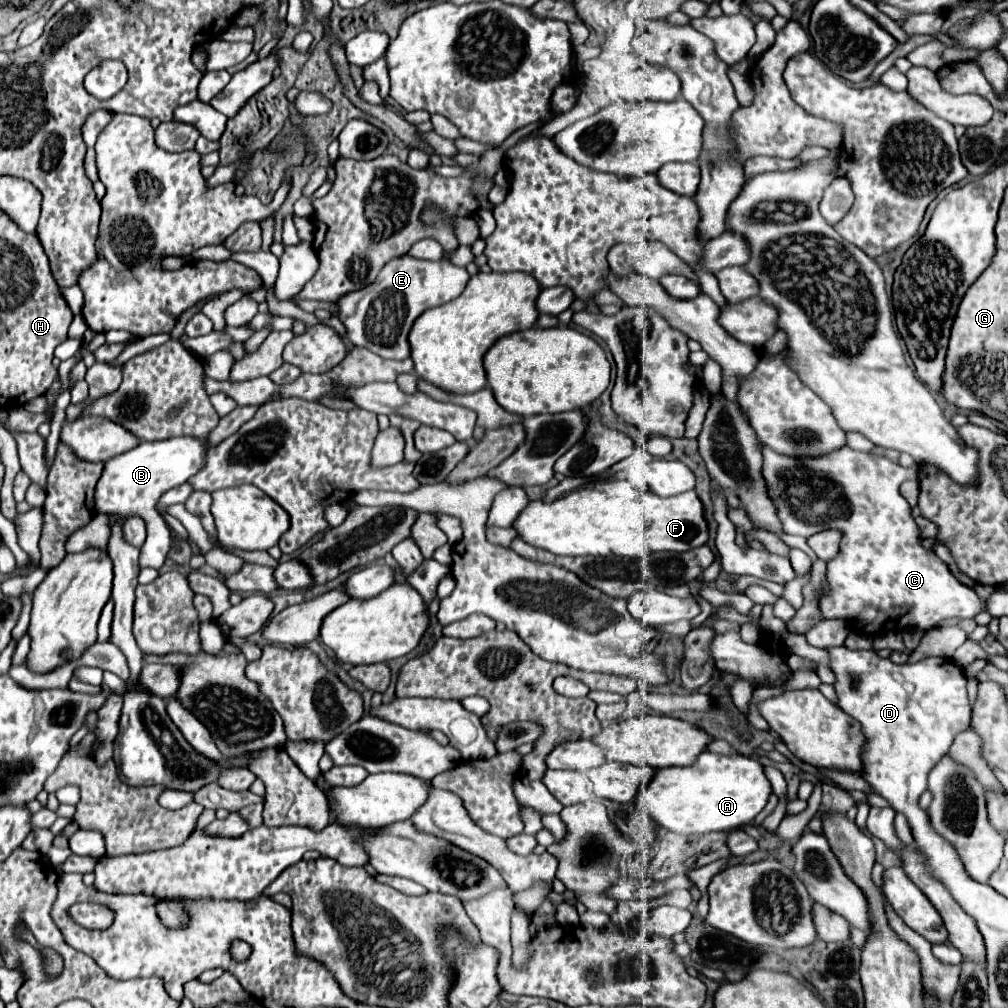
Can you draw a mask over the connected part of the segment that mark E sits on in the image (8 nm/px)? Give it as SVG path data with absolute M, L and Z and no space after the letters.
M408 254L390 260L378 274L378 278L368 284L366 288L360 288L358 292L348 292L346 296L342 296L342 300L336 302L338 308L338 318L340 322L346 326L346 338L360 348L366 348L386 360L406 360L410 356L410 344L408 344L408 332L414 324L414 320L428 308L440 306L450 302L452 298L456 298L458 294L462 294L462 290L466 288L470 276L466 272L466 268L460 268L456 264L452 264L450 260L444 262L430 262L430 260L418 260L412 258Z

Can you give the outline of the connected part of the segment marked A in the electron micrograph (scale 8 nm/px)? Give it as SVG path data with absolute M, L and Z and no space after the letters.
M704 752L688 768L660 768L654 780L640 792L636 800L638 810L646 810L660 826L678 834L708 834L714 830L734 830L738 826L750 824L766 806L772 794L772 786L764 774L764 766L752 758L732 754L722 756L714 752Z

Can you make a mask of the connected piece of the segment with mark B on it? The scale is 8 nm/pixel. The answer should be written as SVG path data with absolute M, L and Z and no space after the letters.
M174 436L170 440L160 442L140 442L130 452L124 452L120 456L114 456L104 464L104 472L96 484L94 502L96 512L118 512L128 516L140 516L146 520L148 538L140 552L140 568L160 568L168 556L170 550L170 536L168 528L164 526L162 516L156 510L156 504L160 496L174 488L184 484L190 476L200 472L204 468L204 458L210 450L208 438L194 438L194 436Z

